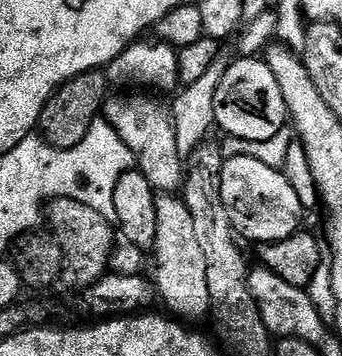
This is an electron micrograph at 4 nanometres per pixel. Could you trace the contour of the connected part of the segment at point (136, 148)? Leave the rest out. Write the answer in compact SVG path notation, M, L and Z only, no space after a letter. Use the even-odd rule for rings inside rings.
M130 91L127 92L125 95L118 95L118 96L122 96L122 97L114 97L114 95L107 96L104 102L104 119L108 124L110 124L114 128L114 130L116 131L116 135L120 135L120 139L122 140L122 142L129 147L133 160L135 162L138 160L138 162L136 162L136 168L138 172L143 173L144 176L146 176L151 188L162 195L177 194L182 187L182 179L184 176L184 161L178 152L178 140L176 139L176 131L174 130L174 118L172 116L171 110L167 108L167 106L165 109L165 107L162 106L160 102L153 101L153 99L150 98L153 96L143 95L141 92L138 91Z

